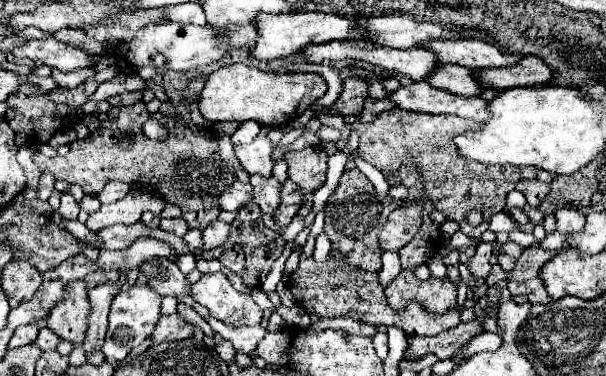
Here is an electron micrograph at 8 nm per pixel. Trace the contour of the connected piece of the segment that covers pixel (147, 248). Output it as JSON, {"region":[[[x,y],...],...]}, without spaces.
{"region":[[[140,237],[138,241],[134,241],[134,245],[130,245],[128,255],[134,261],[134,269],[150,257],[166,257],[166,259],[176,259],[174,249],[170,249],[164,241],[154,241],[154,237]]]}

